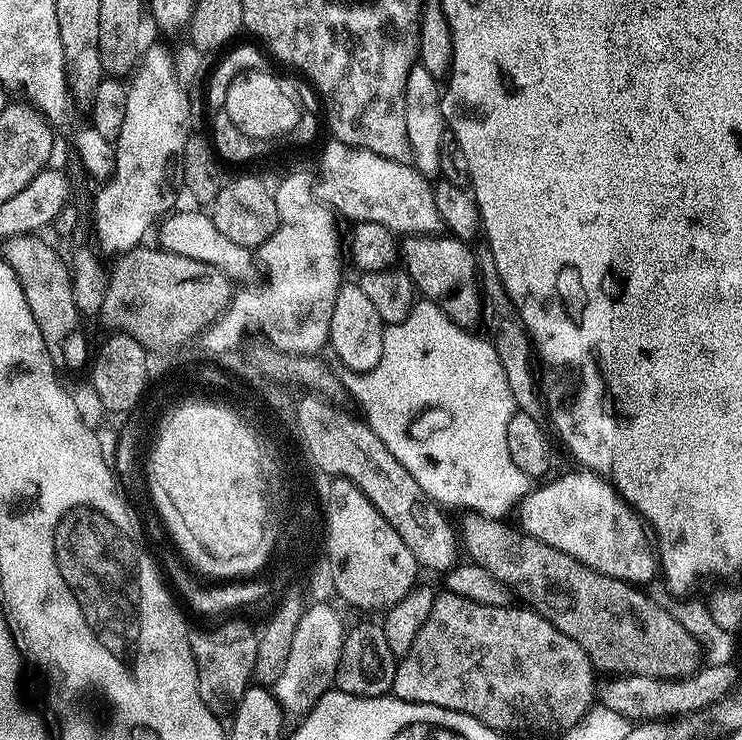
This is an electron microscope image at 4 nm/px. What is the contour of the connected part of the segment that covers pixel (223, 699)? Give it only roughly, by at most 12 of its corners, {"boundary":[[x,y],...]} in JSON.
{"boundary":[[232,620],[188,641],[198,694],[231,713],[253,683],[257,629]]}

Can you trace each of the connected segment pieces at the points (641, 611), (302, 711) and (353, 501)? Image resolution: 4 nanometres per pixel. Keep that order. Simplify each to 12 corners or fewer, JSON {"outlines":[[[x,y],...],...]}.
{"outlines":[[[465,511],[467,559],[612,674],[702,653],[645,591]],[[304,611],[272,686],[281,711],[306,716],[335,683],[347,625]],[[354,482],[328,488],[328,547],[345,602],[399,603],[414,554]]]}

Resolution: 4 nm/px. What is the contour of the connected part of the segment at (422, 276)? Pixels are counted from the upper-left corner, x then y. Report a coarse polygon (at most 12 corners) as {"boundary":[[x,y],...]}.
{"boundary":[[451,234],[405,235],[417,293],[459,328],[482,320],[475,251]]}

